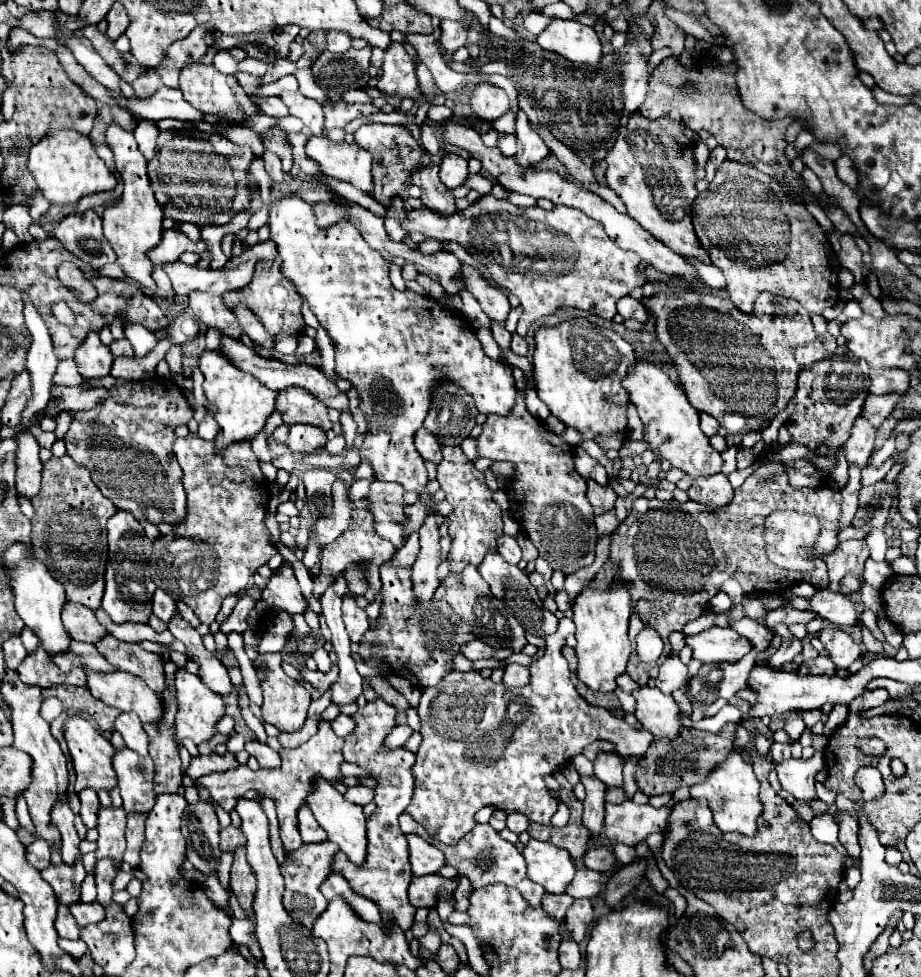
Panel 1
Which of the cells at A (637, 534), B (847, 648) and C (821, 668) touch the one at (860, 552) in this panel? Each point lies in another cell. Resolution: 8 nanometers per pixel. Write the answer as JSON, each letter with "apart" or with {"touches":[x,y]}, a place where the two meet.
{"A":{"touches":[831,552]},"B":"apart","C":"apart"}

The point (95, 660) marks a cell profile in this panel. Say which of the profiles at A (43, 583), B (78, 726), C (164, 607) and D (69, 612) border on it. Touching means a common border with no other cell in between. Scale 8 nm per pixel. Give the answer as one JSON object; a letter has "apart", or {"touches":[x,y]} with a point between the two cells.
{"A":{"touches":[63,652]},"B":"apart","C":"apart","D":{"touches":[83,641]}}

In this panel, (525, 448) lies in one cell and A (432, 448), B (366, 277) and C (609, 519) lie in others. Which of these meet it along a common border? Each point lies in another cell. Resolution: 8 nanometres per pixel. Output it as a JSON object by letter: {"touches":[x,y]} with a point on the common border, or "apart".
{"A":"apart","B":{"touches":[509,412]},"C":{"touches":[595,528]}}

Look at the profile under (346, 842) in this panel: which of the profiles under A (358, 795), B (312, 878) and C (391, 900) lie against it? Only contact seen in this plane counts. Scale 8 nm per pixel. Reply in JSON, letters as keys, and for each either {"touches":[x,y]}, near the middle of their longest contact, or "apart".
{"A":{"touches":[351,802]},"B":{"touches":[335,843]},"C":{"touches":[366,849]}}

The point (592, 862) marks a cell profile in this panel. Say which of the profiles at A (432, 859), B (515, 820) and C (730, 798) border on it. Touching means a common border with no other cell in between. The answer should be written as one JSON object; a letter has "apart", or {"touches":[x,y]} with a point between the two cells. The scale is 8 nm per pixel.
{"A":"apart","B":"apart","C":"apart"}

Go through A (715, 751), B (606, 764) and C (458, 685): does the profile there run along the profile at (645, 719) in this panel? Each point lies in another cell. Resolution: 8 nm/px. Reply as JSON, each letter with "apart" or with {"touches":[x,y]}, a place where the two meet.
{"A":{"touches":[668,738]},"B":"apart","C":{"touches":[649,732]}}

